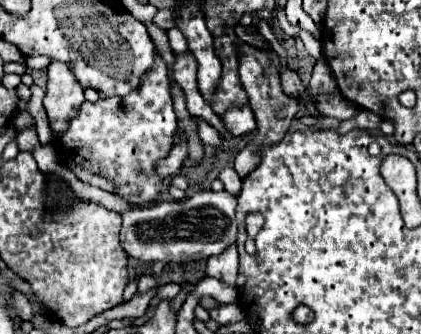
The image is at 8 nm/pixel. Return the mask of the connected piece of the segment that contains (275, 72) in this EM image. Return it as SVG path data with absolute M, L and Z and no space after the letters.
M241 44L241 62L239 62L239 76L241 82L249 94L249 106L255 114L257 120L257 136L255 140L237 154L235 158L235 170L239 174L239 178L245 178L251 170L255 170L255 166L259 166L261 162L261 150L265 146L275 146L283 140L283 136L289 132L289 124L295 118L295 114L299 112L299 102L295 98L289 98L283 94L281 90L281 78L279 78L279 68L269 60L269 54L265 50L253 48L249 44Z

